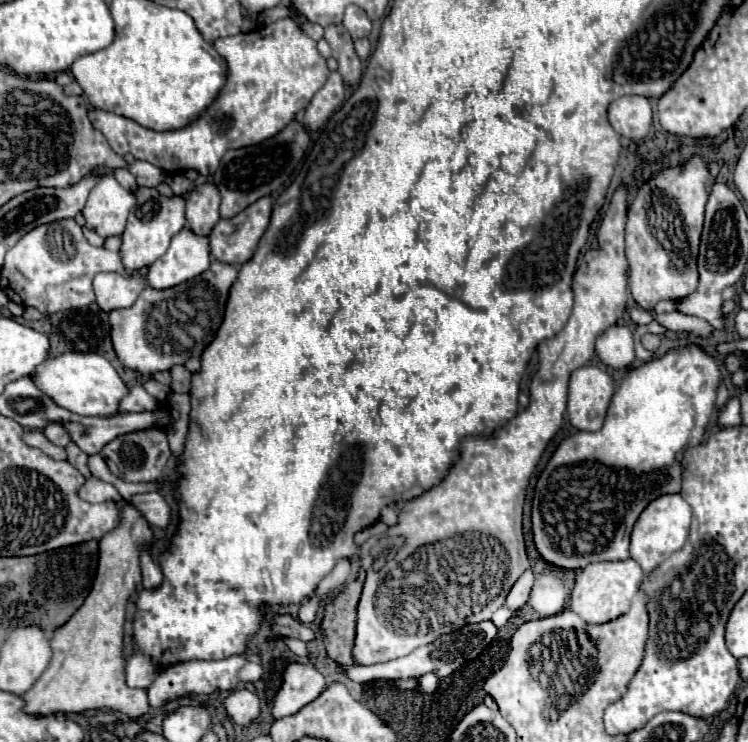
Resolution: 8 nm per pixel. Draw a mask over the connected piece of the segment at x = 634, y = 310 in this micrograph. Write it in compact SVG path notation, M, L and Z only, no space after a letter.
M640 306L628 308L628 314L630 314L630 318L632 318L634 324L648 324L648 318L654 318L652 312L648 312L648 310L640 308Z

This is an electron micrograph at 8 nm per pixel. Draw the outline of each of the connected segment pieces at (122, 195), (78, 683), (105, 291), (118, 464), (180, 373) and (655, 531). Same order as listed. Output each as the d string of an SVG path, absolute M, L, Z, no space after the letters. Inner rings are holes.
M106 174L90 192L82 210L86 226L102 238L120 236L126 226L128 212L136 206L136 196L122 188L112 174Z
M118 500L118 526L104 534L100 540L100 560L94 586L76 614L52 632L52 662L36 684L22 696L28 714L54 714L54 712L86 712L92 708L112 708L130 718L140 718L148 710L146 690L128 688L124 678L124 622L126 604L142 582L140 552L150 548L154 534L128 500Z
M146 268L134 270L132 278L124 278L114 272L102 272L94 276L94 294L96 304L104 312L112 312L116 308L130 308L138 294L146 288L146 282L142 280L146 276Z
M148 428L142 432L132 432L126 436L118 436L110 444L106 444L100 452L100 456L106 460L112 474L126 482L154 482L162 476L162 470L168 464L168 458L172 456L168 452L168 440L166 432L160 428Z
M174 366L170 370L170 374L172 374L172 390L174 392L188 392L190 390L192 374L184 366Z
M666 494L648 504L648 508L640 514L630 542L630 556L642 566L644 574L650 574L658 568L670 554L678 552L688 540L688 530L692 522L692 508L680 494Z

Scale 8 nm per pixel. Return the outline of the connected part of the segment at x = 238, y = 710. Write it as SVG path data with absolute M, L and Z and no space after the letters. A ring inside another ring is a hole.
M232 690L224 700L222 706L226 714L236 722L236 724L250 724L252 720L258 718L260 714L260 700L252 690Z

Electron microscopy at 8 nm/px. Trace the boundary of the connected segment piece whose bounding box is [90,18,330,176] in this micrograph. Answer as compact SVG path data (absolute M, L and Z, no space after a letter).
M292 18L276 20L254 32L218 38L214 48L228 60L230 74L214 104L190 126L170 132L152 132L114 112L90 110L92 124L106 136L118 156L130 152L134 158L156 164L168 174L180 174L192 168L204 176L212 176L226 150L260 144L288 126L308 106L330 74L326 58L316 50L316 42L304 34Z

